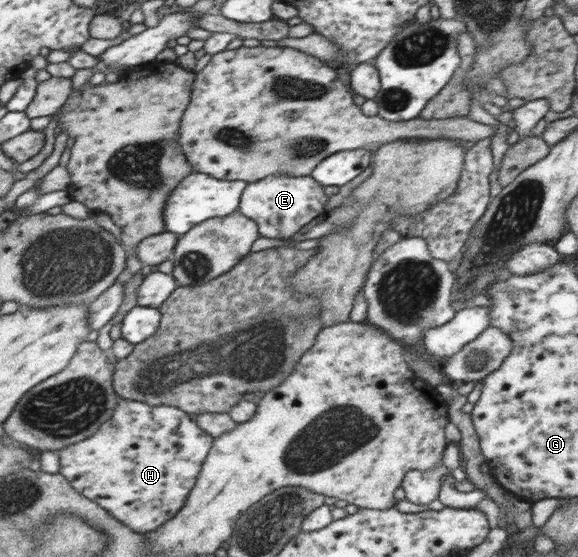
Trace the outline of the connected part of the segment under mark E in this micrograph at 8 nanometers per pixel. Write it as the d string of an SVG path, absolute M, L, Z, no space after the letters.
M286 175L266 176L266 179L248 184L241 199L239 210L257 222L261 236L269 239L290 239L306 224L316 218L326 204L322 186L311 176L288 177Z

